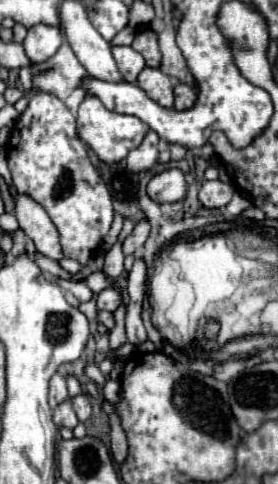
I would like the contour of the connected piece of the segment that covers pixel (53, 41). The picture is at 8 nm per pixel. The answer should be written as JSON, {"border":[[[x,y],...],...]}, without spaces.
{"border":[[[36,24],[28,30],[28,36],[24,40],[24,50],[30,62],[42,64],[56,54],[60,44],[62,44],[62,32],[58,26]]]}

